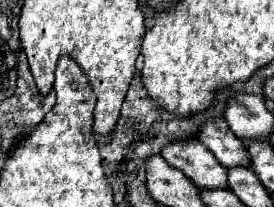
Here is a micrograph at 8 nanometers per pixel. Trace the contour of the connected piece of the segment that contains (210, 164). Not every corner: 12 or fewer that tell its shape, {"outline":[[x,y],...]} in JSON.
{"outline":[[200,141],[172,143],[166,163],[200,189],[228,189],[228,169]]}

